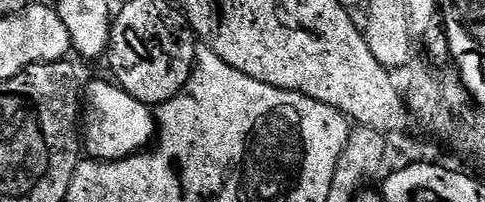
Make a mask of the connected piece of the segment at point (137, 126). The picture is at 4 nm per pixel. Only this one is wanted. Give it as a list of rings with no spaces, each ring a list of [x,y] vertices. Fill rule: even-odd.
[[[96,79],[87,87],[85,84],[82,91],[83,148],[91,158],[106,162],[139,154],[155,140],[157,134],[157,120],[153,110],[115,82],[108,81]]]

